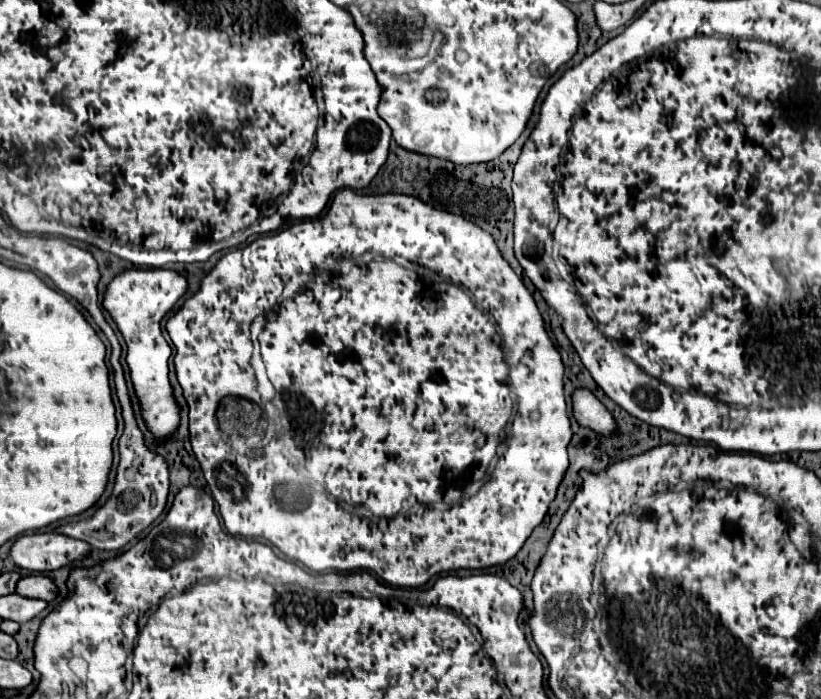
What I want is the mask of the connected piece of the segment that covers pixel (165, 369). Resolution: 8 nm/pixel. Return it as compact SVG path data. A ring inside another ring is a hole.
M123 270L117 274L105 290L103 308L115 320L119 332L127 342L125 362L131 372L131 382L135 388L135 396L141 406L141 418L145 420L147 430L155 436L155 442L167 442L179 428L179 404L173 396L173 388L169 384L169 366L167 360L171 356L171 348L161 334L161 318L173 308L173 304L187 292L187 278L175 270Z

